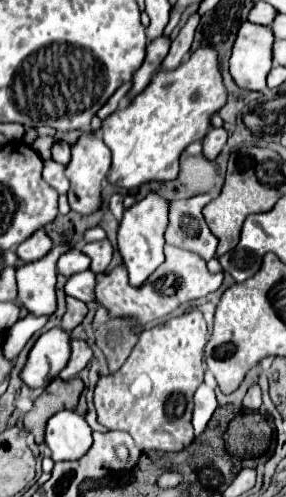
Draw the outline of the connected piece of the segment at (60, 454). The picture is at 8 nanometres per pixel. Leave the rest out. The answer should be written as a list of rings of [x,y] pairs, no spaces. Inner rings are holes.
[[[61,410],[55,416],[49,418],[47,422],[47,432],[45,432],[45,444],[51,450],[51,460],[53,462],[65,462],[65,460],[79,460],[85,456],[91,448],[91,428],[85,422],[83,416],[79,416],[73,410]]]

